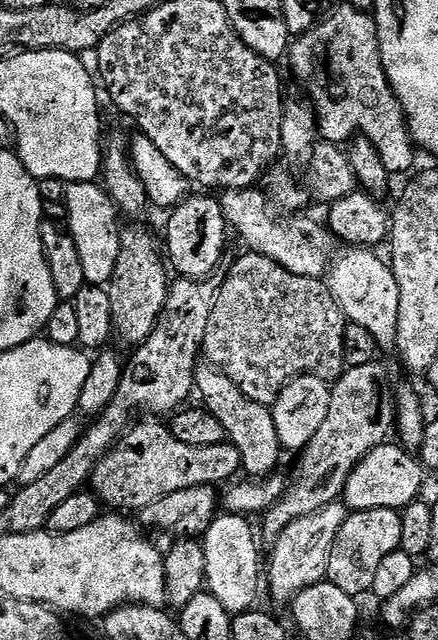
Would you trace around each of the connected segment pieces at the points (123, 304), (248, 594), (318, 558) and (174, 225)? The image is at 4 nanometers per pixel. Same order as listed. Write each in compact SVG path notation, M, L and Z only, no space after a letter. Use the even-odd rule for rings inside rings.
M125 227L120 238L121 253L118 254L113 276L106 285L110 294L110 307L114 309L112 330L117 341L120 339L124 344L139 346L146 342L146 338L150 338L166 306L170 272L162 255L161 241L160 244L156 241L156 236L150 229Z
M231 514L217 515L211 526L202 537L204 553L206 554L206 581L207 591L212 593L214 598L218 598L218 602L222 602L222 606L226 606L226 610L233 614L247 612L253 607L252 604L259 594L260 588L262 592L262 560L260 564L260 552L256 549L256 540L258 544L258 536L252 533L252 528L247 519L242 516L234 516Z
M343 503L327 504L322 506L322 510L314 510L314 514L306 514L306 518L298 518L298 522L290 522L290 526L282 530L270 548L272 561L266 564L266 588L272 591L274 599L291 602L302 590L321 583L327 577L334 538L349 514Z
M200 194L204 196L189 195L181 204L171 209L168 220L168 244L166 240L166 260L171 271L177 277L186 280L206 280L213 275L212 271L220 264L224 256L224 243L230 237L230 229L226 218L222 214L222 206L219 199L212 194Z

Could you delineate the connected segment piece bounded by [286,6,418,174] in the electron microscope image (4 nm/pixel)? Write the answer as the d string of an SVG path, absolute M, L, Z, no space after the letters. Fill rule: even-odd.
M347 6L336 8L328 17L326 16L313 23L304 35L291 41L290 51L286 57L287 63L292 63L292 72L296 75L297 82L305 84L312 91L311 99L315 101L314 111L318 117L319 135L327 143L341 146L347 145L353 136L370 138L370 142L374 142L374 150L382 154L382 162L386 165L388 173L408 171L411 173L418 148L408 128L408 115L404 113L404 106L396 97L396 92L382 66L375 19L367 12L360 12Z

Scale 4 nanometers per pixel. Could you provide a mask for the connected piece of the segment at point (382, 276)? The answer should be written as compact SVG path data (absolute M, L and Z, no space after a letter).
M349 247L331 261L326 283L351 323L366 326L381 349L395 349L398 334L398 282L391 267L367 248Z

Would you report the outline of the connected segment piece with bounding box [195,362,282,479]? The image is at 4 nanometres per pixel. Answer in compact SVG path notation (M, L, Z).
M207 362L201 363L196 369L195 391L198 396L200 392L204 399L201 400L203 407L208 408L210 414L218 418L218 422L222 422L227 443L239 450L243 471L255 479L271 475L277 469L275 467L282 455L278 442L278 426L274 426L271 407L246 398L246 394L242 394L242 390L238 390L238 386L234 386L234 382L226 378L226 374Z

